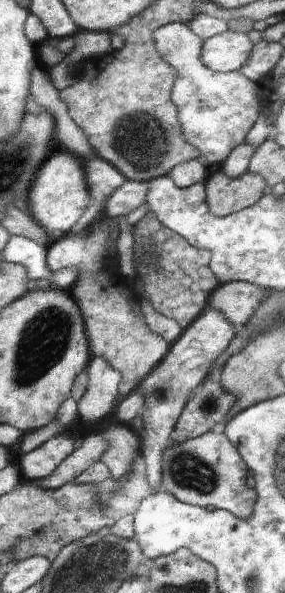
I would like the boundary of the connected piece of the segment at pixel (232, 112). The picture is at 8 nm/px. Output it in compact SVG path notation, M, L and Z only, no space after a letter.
M170 22L158 28L153 33L158 53L174 66L177 70L176 83L173 85L172 98L177 108L178 121L181 124L182 133L185 140L199 149L201 155L208 159L211 165L220 165L224 163L229 153L246 141L247 133L259 118L260 89L261 85L249 81L249 79L240 71L236 72L215 72L207 65L204 65L201 58L203 48L203 39L192 33L191 29L180 22Z

